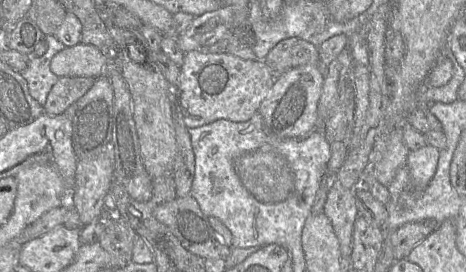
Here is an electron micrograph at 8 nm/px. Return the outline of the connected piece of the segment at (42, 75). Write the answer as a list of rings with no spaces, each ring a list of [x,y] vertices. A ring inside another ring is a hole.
[[[56,34],[48,35],[45,41],[48,46],[46,53],[41,57],[30,57],[26,69],[19,72],[27,81],[30,95],[43,107],[50,90],[59,80],[50,69],[51,60],[66,48]]]

